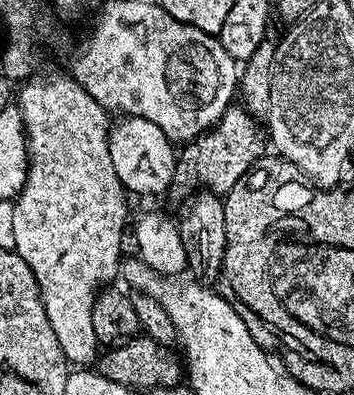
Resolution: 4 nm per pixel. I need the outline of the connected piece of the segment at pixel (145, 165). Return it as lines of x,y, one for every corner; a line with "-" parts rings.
123,116
120,124
110,129
109,158
113,158
113,170
121,178
128,193
136,192
139,196
159,196
168,191
171,179
175,177
177,148
168,140
157,122
149,122
140,116

